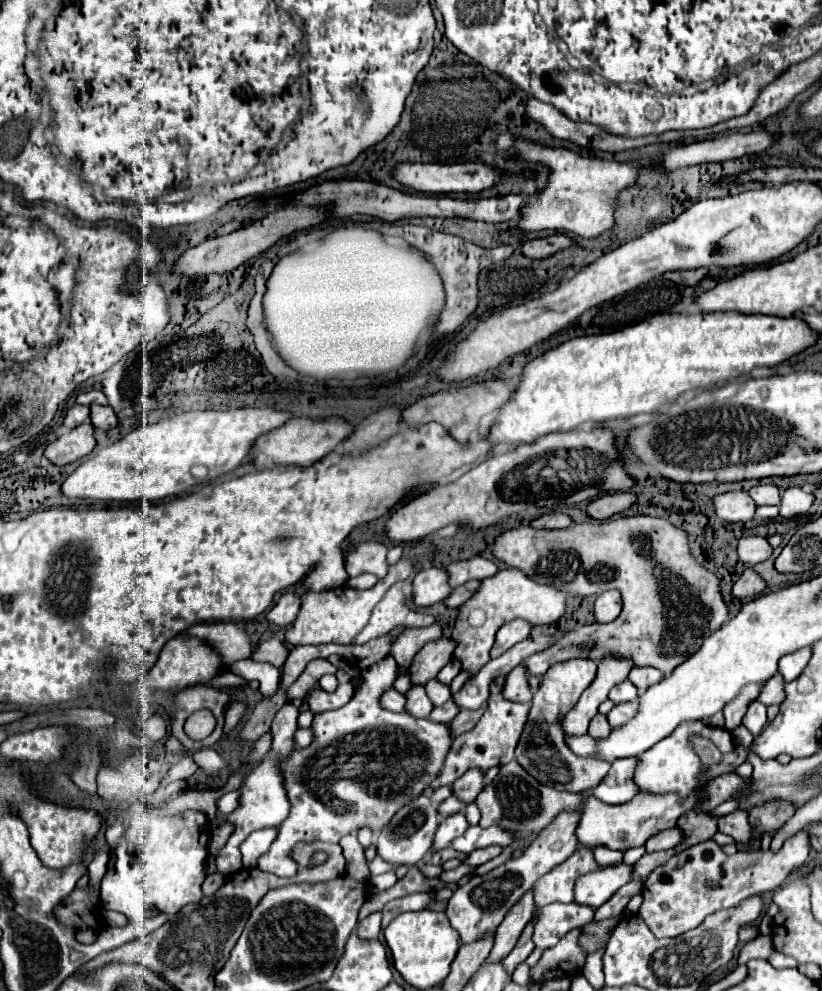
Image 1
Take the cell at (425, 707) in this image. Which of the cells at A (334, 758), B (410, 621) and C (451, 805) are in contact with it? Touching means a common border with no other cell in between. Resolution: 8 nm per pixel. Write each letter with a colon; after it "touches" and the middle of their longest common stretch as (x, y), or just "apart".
A: touches (416, 715)
B: apart
C: apart

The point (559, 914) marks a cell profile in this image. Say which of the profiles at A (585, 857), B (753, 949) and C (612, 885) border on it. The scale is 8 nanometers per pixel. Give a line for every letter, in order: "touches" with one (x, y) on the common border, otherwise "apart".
A: touches (556, 901)
B: apart
C: touches (583, 905)

